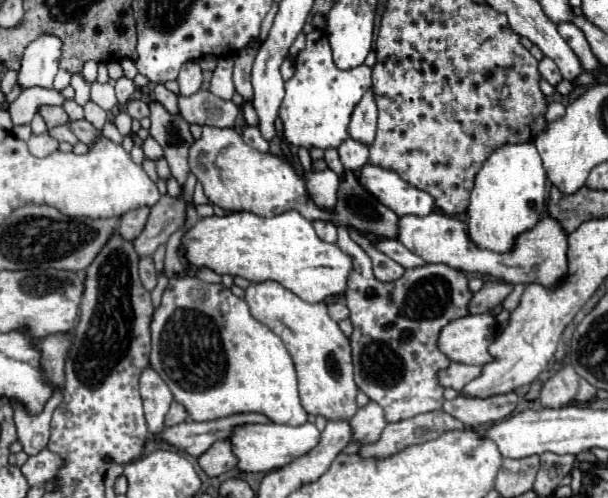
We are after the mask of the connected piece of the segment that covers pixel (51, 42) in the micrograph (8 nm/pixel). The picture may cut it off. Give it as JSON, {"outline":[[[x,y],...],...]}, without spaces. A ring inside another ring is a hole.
{"outline":[[[41,35],[27,45],[17,73],[17,83],[21,89],[43,87],[53,89],[53,79],[59,71],[61,41],[51,35]]]}

